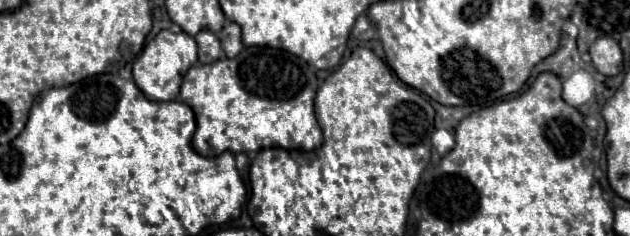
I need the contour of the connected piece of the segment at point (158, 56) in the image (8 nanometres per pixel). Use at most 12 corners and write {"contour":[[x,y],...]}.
{"contour":[[159,31],[133,63],[151,101],[179,97],[197,63],[187,33]]}

